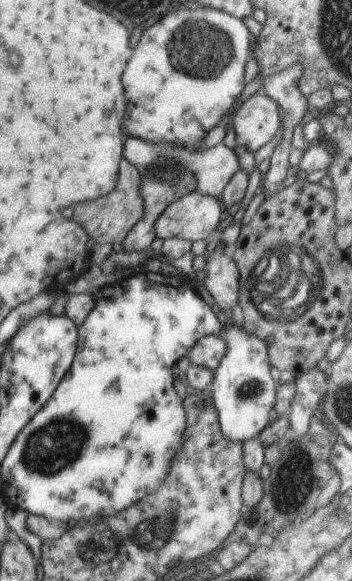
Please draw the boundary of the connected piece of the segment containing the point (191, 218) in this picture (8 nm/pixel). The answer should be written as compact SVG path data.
M192 192L172 203L154 223L156 238L176 237L196 242L215 233L224 208L218 197Z

